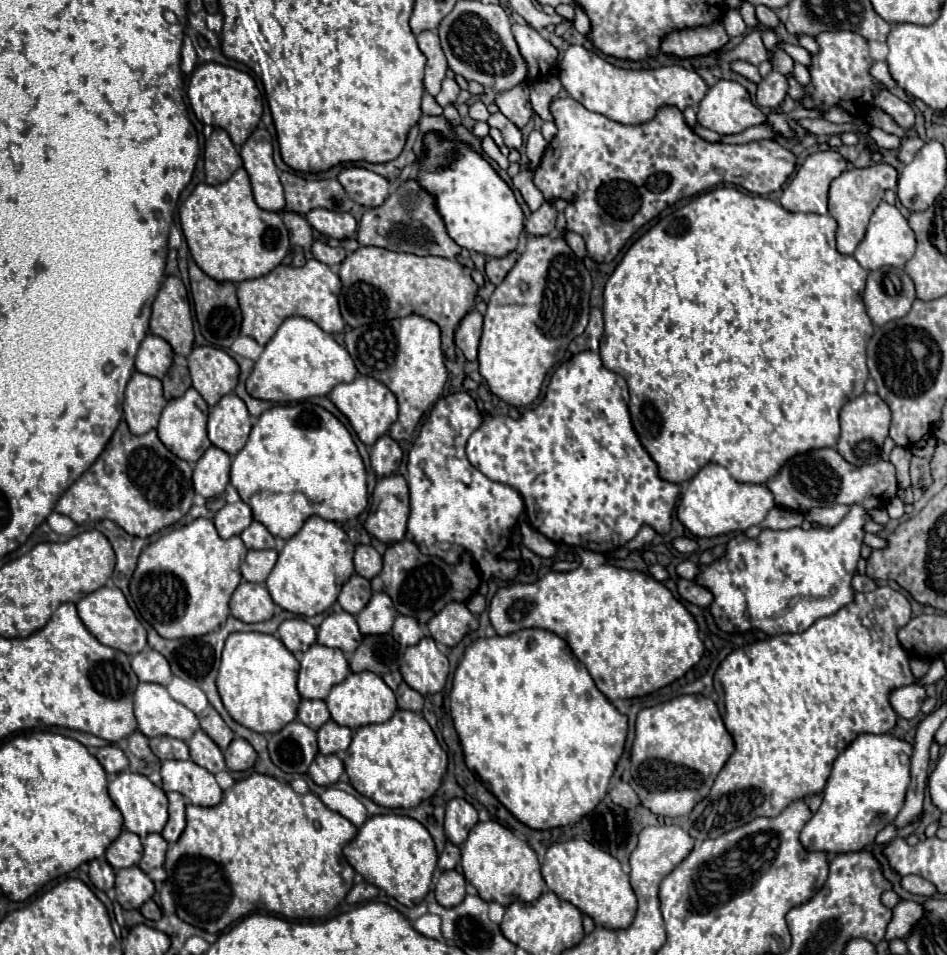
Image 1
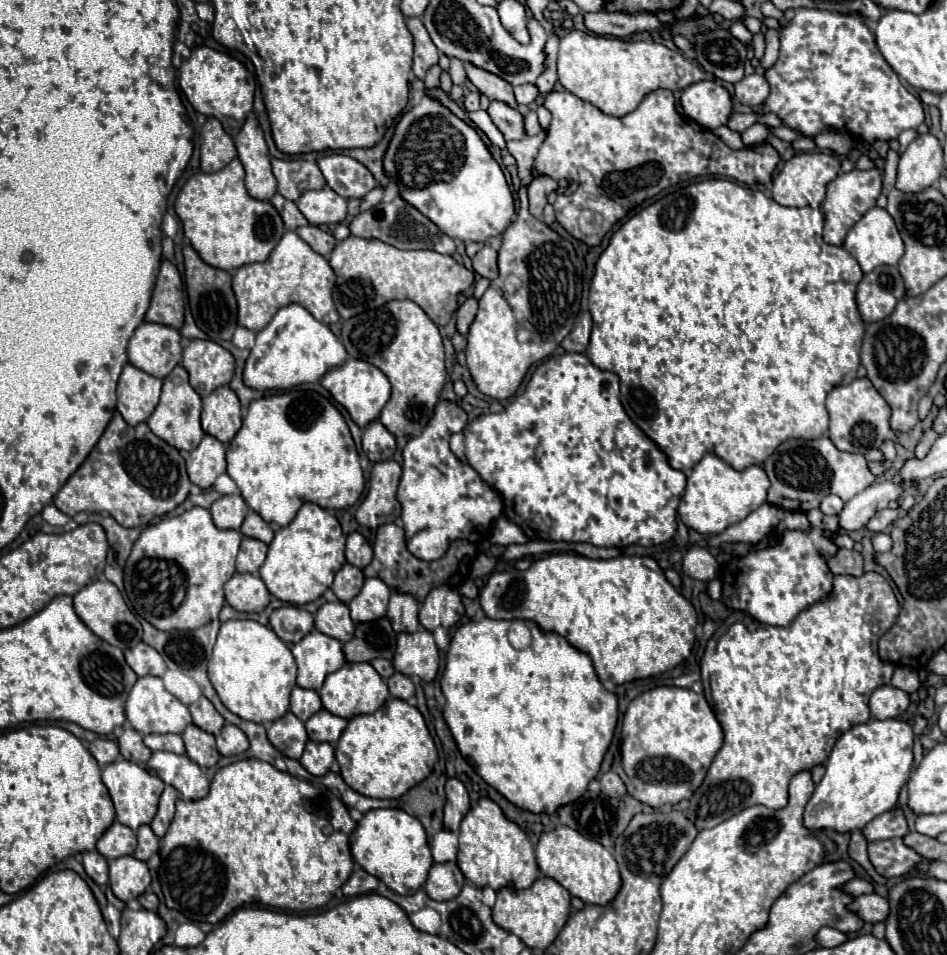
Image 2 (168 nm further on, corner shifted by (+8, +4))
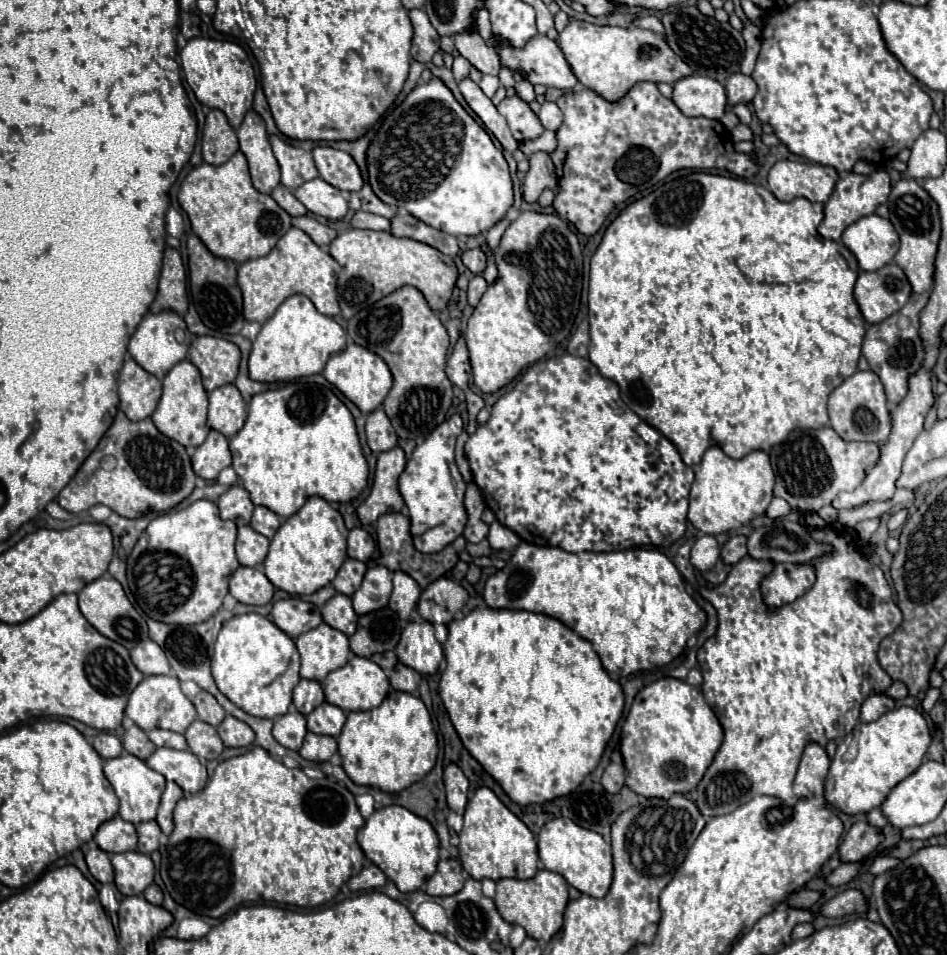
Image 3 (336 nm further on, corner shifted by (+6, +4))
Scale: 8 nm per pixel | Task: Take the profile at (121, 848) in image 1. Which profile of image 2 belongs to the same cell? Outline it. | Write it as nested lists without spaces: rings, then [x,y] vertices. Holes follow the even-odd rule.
[[[117,820],[109,826],[109,830],[97,842],[97,850],[107,860],[129,856],[129,854],[133,854],[135,846],[137,846],[135,832],[131,828],[127,828],[127,826],[123,826],[123,824],[119,824]]]

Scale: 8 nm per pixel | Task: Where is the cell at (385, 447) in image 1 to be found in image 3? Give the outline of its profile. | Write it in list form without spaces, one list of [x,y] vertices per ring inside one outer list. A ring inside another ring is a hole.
[[[377,408],[371,414],[367,414],[365,434],[367,434],[367,444],[375,454],[387,452],[389,448],[397,446],[397,434],[383,408]]]

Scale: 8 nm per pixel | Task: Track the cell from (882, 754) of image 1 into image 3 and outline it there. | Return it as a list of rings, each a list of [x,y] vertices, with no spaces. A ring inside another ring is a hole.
[[[911,706],[889,710],[875,722],[857,724],[857,728],[853,728],[837,746],[837,754],[831,760],[829,776],[825,780],[827,802],[847,814],[865,814],[877,808],[893,786],[921,766],[929,744],[931,730],[923,714]]]

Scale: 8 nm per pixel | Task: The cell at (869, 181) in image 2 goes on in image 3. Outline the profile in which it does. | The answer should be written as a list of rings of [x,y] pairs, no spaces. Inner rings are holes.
[[[873,170],[869,176],[861,176],[861,174],[855,174],[855,172],[849,172],[845,178],[839,178],[837,180],[837,186],[831,194],[831,198],[827,200],[825,204],[825,218],[823,222],[819,224],[819,234],[827,240],[839,240],[843,230],[857,222],[859,218],[863,216],[869,216],[877,210],[879,204],[885,204],[887,198],[889,198],[889,190],[891,190],[891,184],[889,184],[889,174],[887,172],[879,172],[879,170]]]

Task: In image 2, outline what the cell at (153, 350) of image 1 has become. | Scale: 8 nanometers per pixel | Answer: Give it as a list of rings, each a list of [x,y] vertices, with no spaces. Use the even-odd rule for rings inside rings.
[[[143,322],[129,340],[129,362],[155,378],[165,378],[181,360],[179,338],[179,332],[169,326]]]

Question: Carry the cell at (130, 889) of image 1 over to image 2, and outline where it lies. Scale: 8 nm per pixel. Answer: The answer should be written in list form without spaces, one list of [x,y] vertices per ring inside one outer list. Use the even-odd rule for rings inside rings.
[[[123,856],[109,862],[109,882],[113,894],[119,900],[129,902],[145,892],[151,884],[151,876],[145,862],[135,860],[133,856]]]

